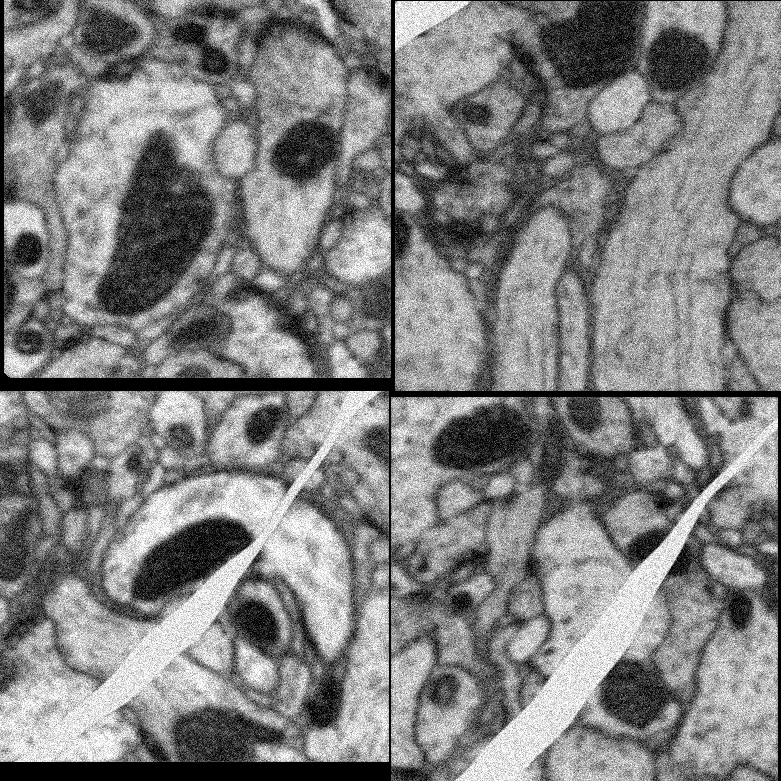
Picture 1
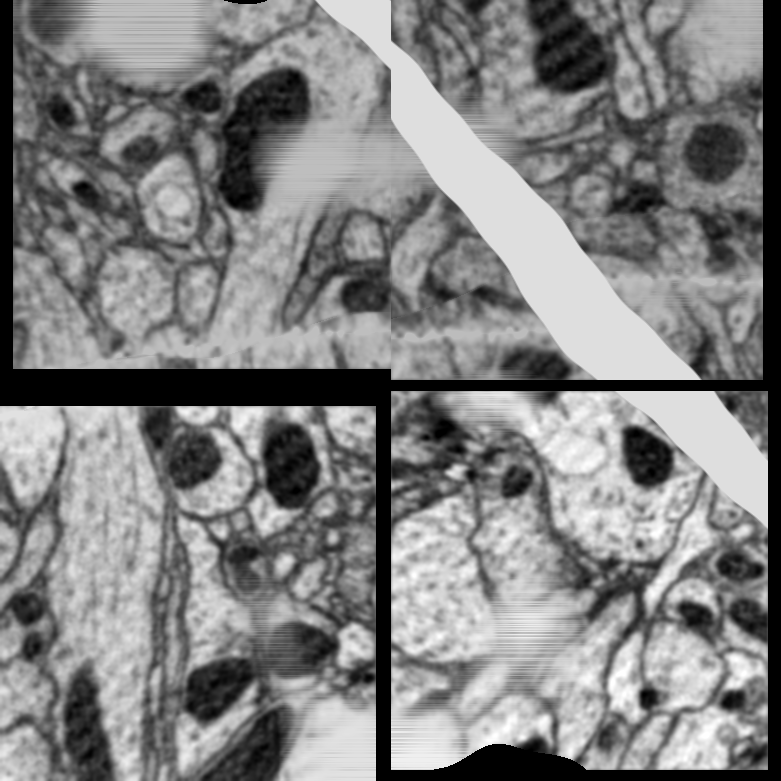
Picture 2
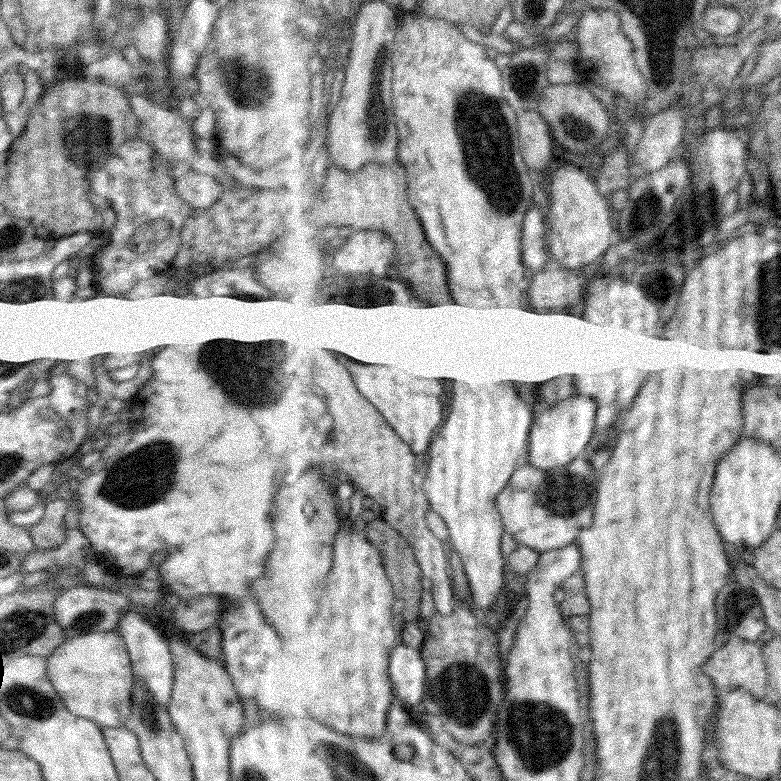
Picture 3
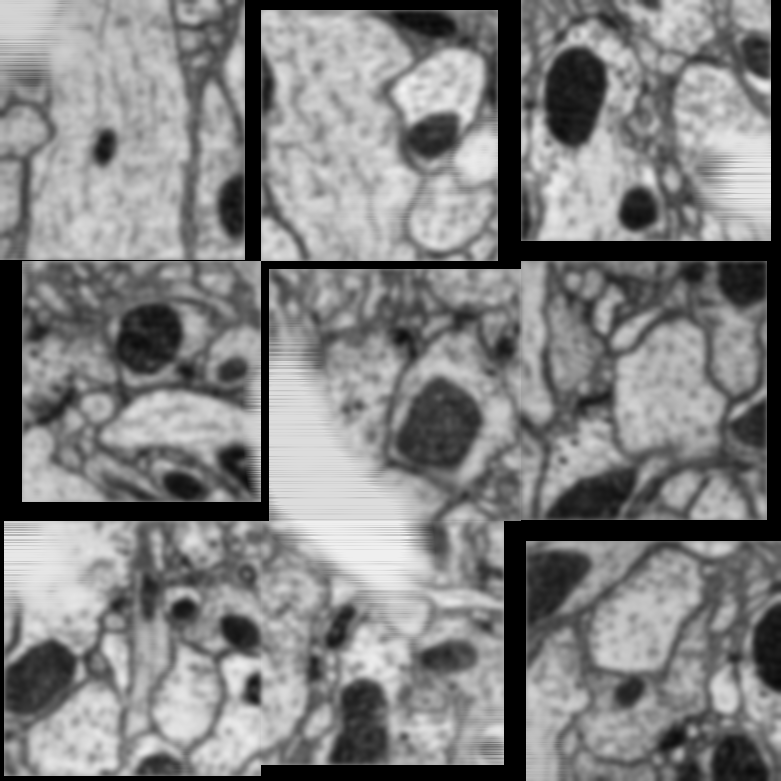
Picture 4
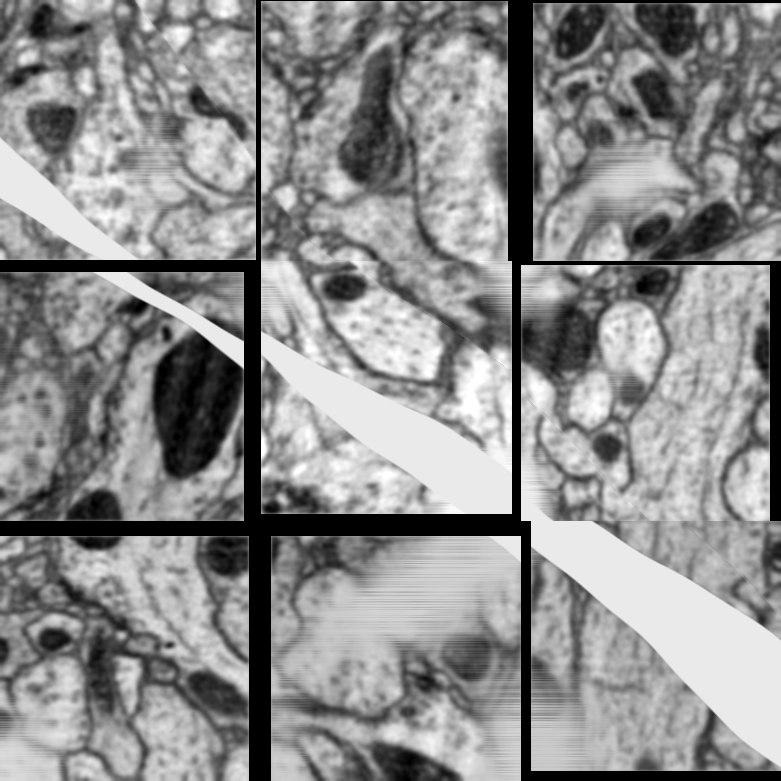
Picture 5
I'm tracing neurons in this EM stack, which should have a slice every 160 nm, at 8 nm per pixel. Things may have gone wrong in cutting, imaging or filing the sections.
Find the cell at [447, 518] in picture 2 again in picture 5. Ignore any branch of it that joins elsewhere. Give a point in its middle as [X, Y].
[346, 664]

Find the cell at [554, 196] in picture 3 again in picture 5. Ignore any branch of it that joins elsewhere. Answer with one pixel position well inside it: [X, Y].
[604, 251]

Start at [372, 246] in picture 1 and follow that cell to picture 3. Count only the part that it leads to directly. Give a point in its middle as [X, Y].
[369, 252]

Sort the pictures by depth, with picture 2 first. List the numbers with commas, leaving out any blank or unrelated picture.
2, 3, 5, 4, 1

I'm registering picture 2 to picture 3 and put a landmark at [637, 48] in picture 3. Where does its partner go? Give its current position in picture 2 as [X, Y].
[78, 65]

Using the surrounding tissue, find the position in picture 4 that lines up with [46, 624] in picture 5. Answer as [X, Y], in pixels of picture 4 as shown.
[192, 600]

